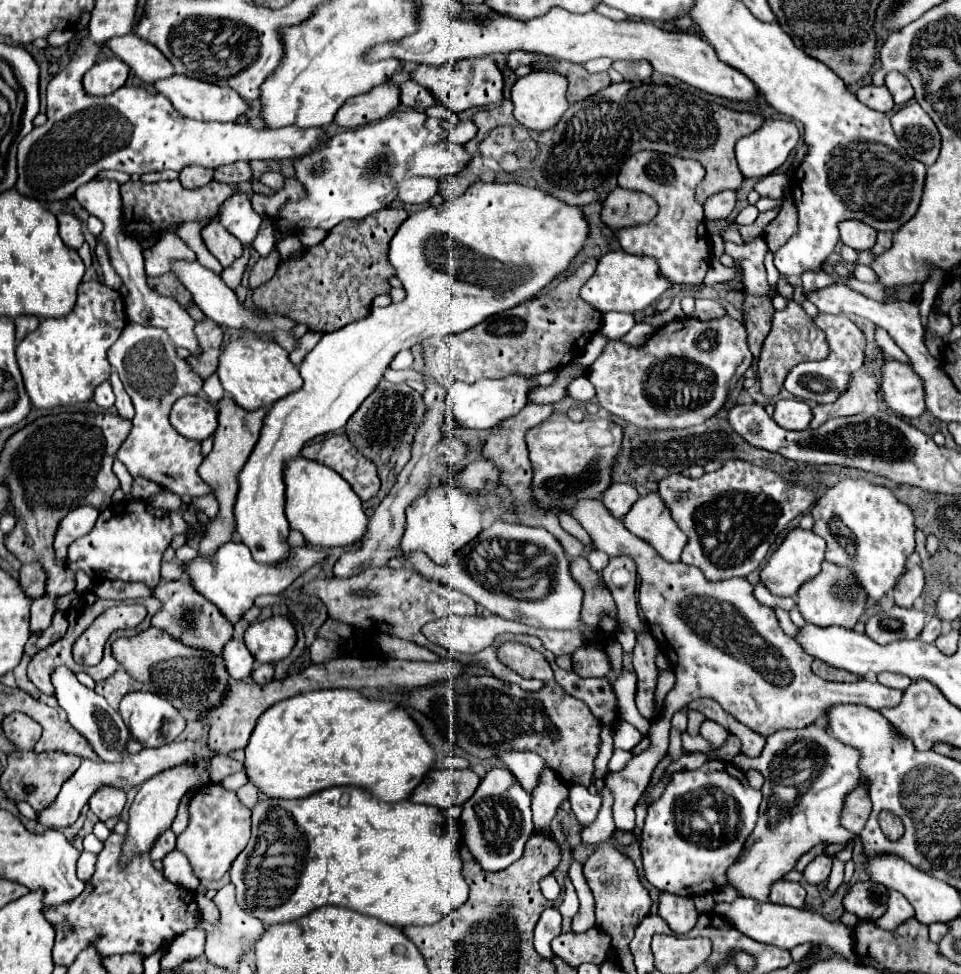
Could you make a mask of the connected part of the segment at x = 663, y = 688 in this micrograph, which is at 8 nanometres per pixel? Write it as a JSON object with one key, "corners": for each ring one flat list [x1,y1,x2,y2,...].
{"corners":[[665,670,659,674,659,680,657,680,657,708,663,708,663,700,667,696,667,692,673,688,675,684,675,674,671,670]]}

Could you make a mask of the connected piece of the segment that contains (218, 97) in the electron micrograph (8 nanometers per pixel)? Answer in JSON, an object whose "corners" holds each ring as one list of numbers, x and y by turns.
{"corners":[[173,74,165,80,157,80,157,84,153,84,153,88,155,88,155,92,169,98,169,102,177,108,177,112,181,112,183,116,189,116,193,120,235,122,249,108,235,90,231,90,227,86,223,88,223,86,215,86,215,84,209,84,209,82,195,80,195,78,187,78,187,76,181,76,181,74]]}

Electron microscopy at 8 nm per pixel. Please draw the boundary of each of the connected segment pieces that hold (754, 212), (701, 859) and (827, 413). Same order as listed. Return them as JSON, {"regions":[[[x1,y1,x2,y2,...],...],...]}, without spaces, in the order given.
{"regions":[[[748,205,739,213,735,221,740,225,750,225,756,220,758,215,759,211,757,208,754,205]],[[709,760,697,770,683,770,671,776,665,792,659,800,649,804,643,834,641,834,641,854,645,866,645,878,661,892,671,892,679,896,697,896,703,892,713,892,717,886,727,884,727,870,735,864,745,840,755,828,757,808,761,802,761,792,751,788,745,774,723,760]],[[863,364,861,370,853,372,849,380,849,388,833,402,833,404,819,404,813,408,811,428,819,428,825,420,837,416,853,416,863,412,863,406,869,400,877,398,879,380,873,374,873,364]]]}

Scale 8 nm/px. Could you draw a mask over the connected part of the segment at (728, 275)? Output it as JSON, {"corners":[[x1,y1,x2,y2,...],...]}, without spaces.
{"corners":[[713,258,709,262,709,270,703,278,705,286,713,286,717,282,727,282,727,280,735,280,737,278,737,270,735,268,725,268,717,258]]}

